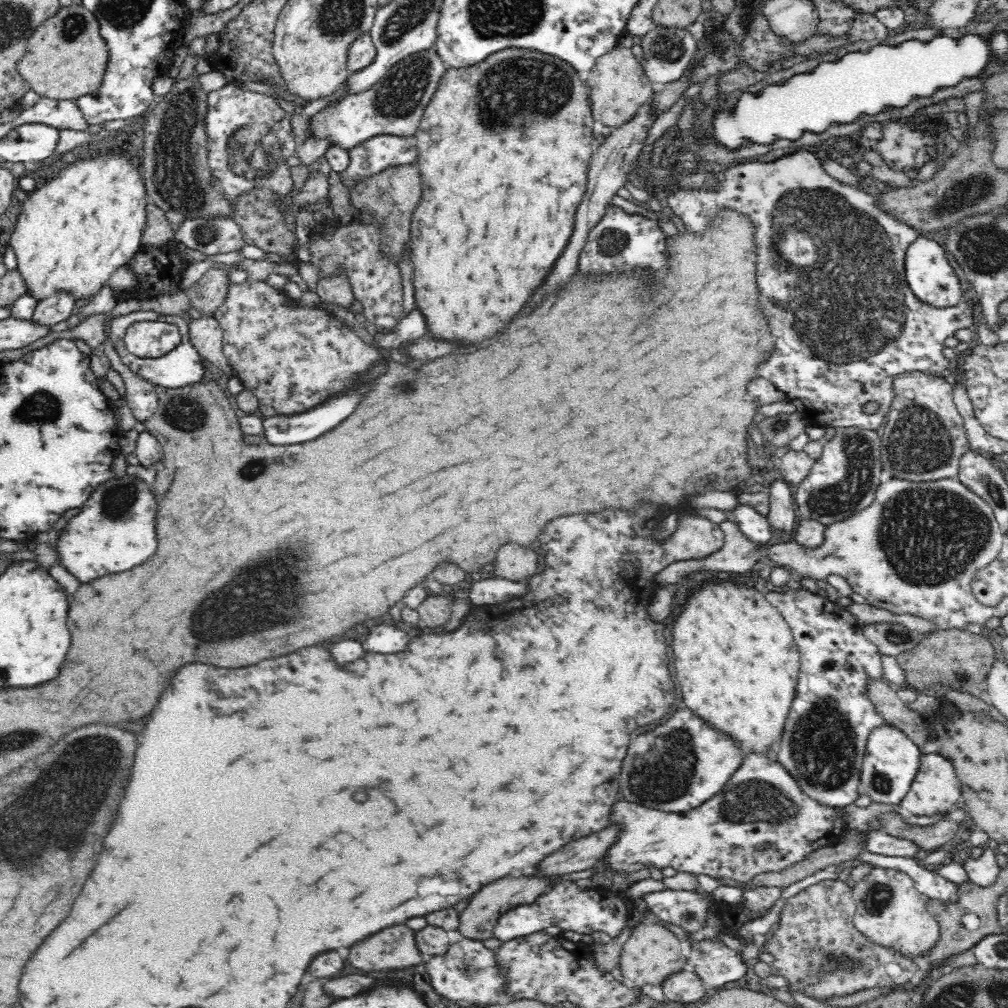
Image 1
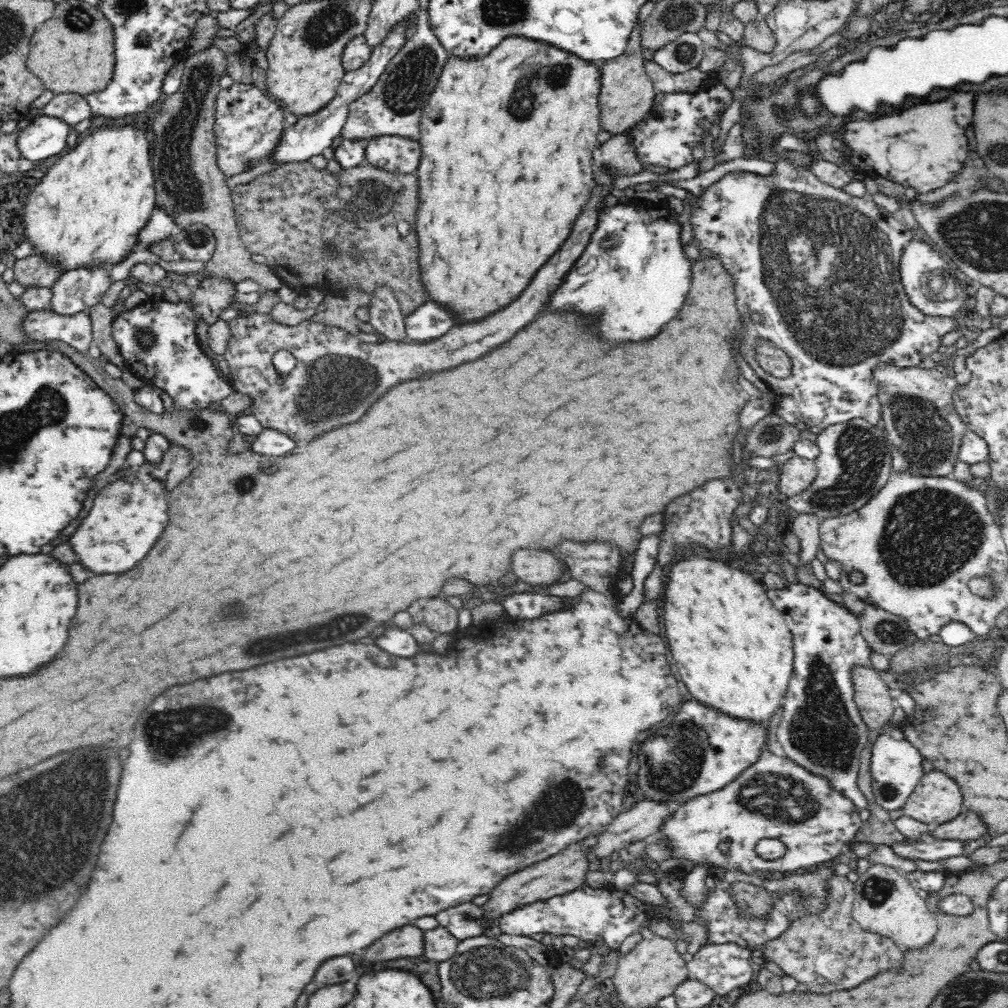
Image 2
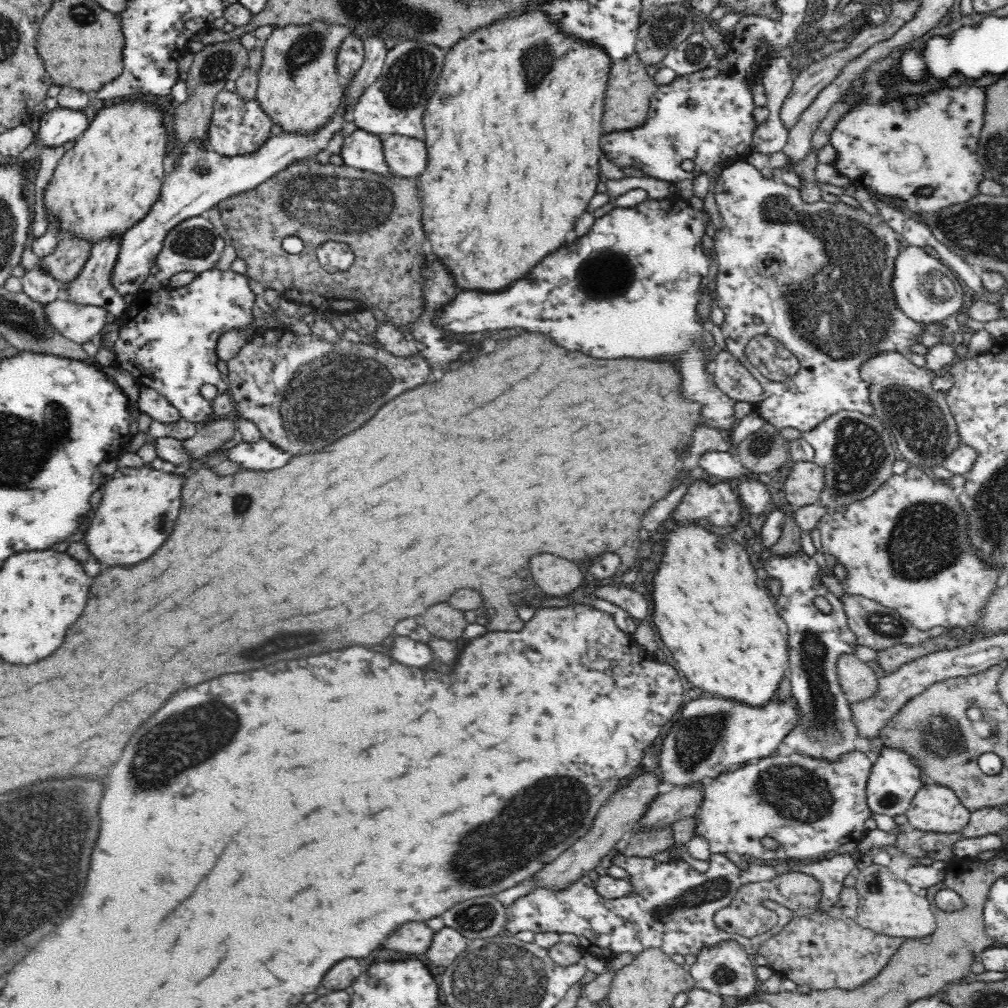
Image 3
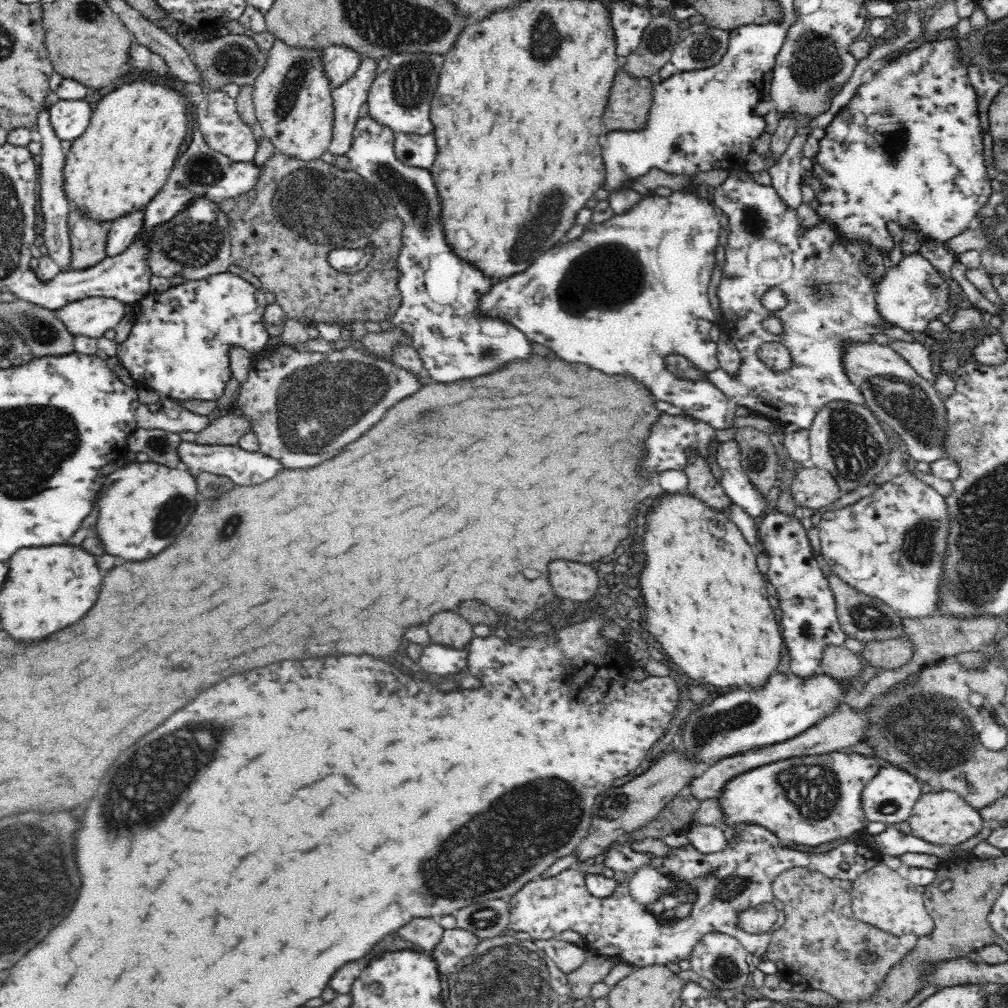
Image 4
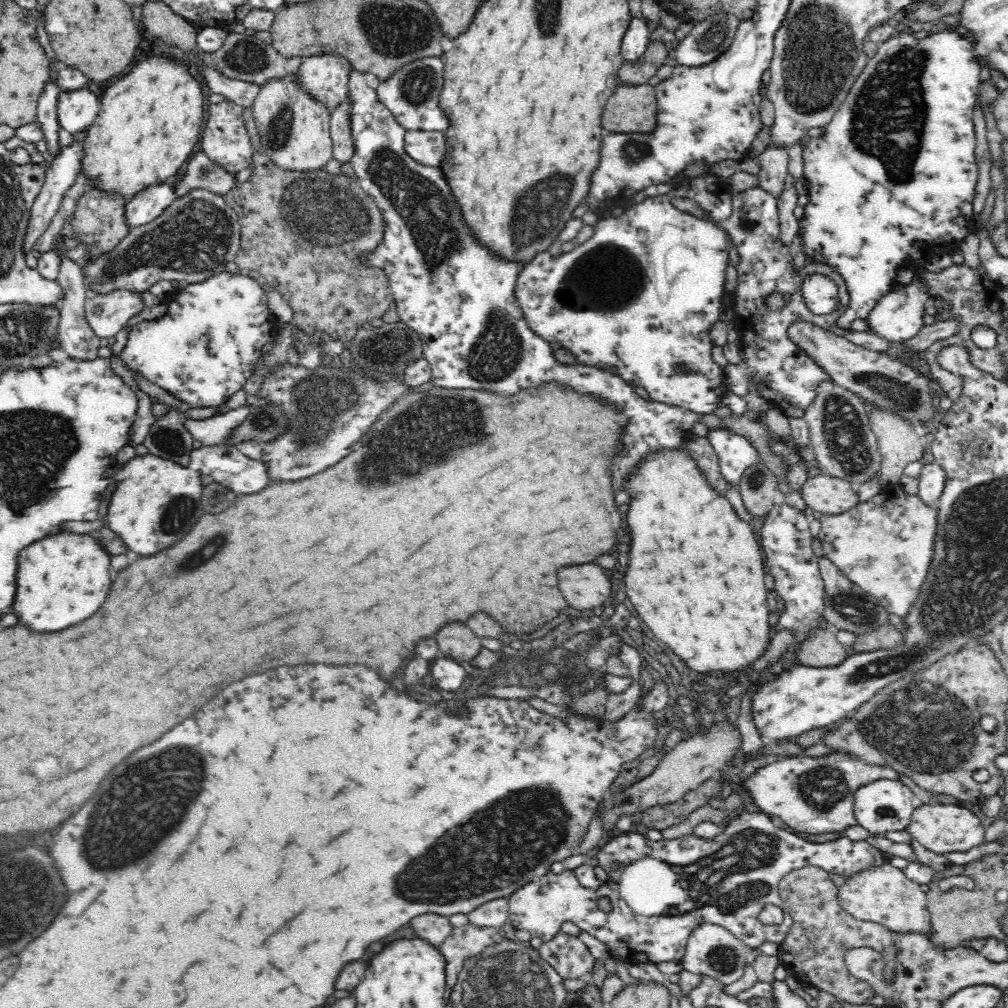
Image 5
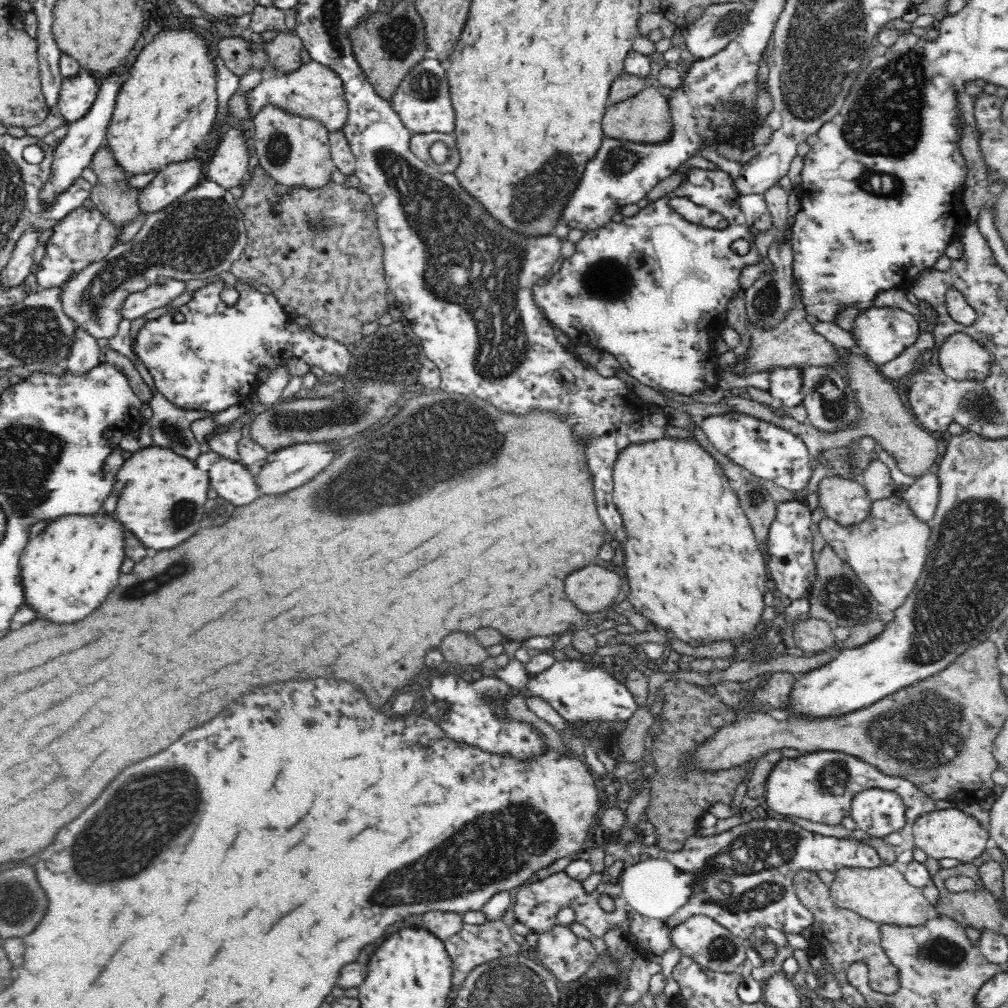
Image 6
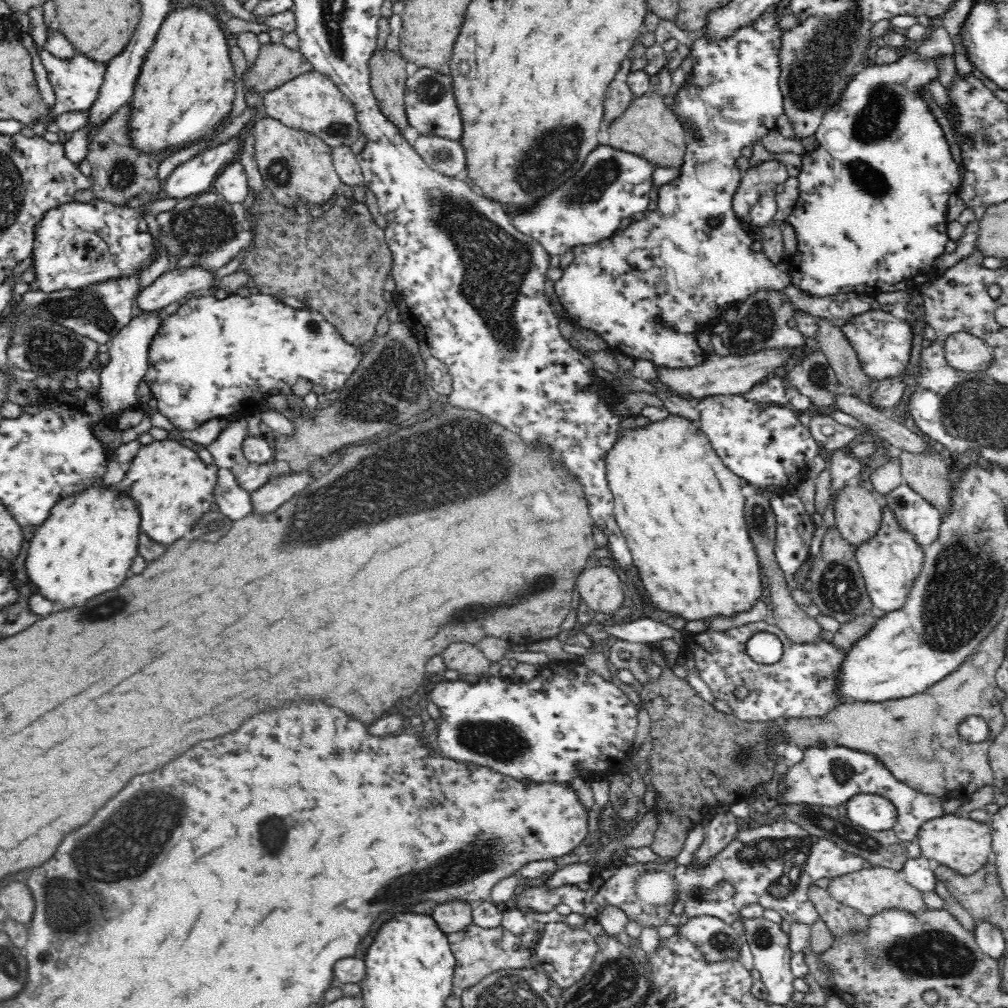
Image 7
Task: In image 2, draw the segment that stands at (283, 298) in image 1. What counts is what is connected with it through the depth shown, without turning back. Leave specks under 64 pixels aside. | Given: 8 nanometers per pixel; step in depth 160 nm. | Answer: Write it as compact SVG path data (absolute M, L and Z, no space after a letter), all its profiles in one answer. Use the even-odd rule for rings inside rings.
M608 165L594 172L592 192L564 246L546 262L546 266L542 266L532 284L514 304L478 324L451 326L443 335L427 342L387 340L368 343L347 330L312 318L290 326L276 321L270 312L262 314L250 310L228 320L230 338L223 357L229 366L229 381L235 391L254 400L254 405L246 413L252 413L263 428L278 429L294 437L299 444L304 444L320 432L332 430L336 424L359 420L366 409L382 396L382 392L386 392L386 388L398 384L400 380L412 380L412 376L426 370L442 370L468 360L472 362L492 348L504 344L550 306L554 292L564 284L564 278L574 268L599 225L606 198L615 190L614 176L618 174L618 169L608 168ZM279 350L291 353L297 360L290 372L280 373L274 367L272 357Z

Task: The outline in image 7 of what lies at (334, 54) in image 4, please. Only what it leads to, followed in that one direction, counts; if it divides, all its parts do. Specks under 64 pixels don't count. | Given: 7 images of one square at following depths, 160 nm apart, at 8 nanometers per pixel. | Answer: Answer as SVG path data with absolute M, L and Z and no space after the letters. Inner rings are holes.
M312 69L296 78L267 90L264 94L267 116L277 118L286 126L297 127L317 134L330 148L343 144L352 145L358 138L359 124L351 100L338 88L328 75Z

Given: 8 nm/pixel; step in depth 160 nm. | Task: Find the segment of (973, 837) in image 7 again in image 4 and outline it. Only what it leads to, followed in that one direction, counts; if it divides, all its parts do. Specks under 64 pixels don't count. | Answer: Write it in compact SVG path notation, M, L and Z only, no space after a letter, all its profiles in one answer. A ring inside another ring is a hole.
M953 790L922 793L911 808L907 822L911 826L912 835L926 840L926 842L946 846L964 842L973 834L980 832L984 825L978 810L970 806L970 803L967 803L960 793Z

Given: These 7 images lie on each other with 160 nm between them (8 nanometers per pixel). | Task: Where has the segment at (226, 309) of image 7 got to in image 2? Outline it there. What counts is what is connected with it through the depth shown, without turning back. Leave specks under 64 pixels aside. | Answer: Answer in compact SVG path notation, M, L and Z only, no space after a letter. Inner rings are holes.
M206 280L193 289L190 300L170 302L150 298L130 312L118 315L112 323L112 336L118 344L124 367L138 374L147 384L158 387L168 394L174 408L202 408L218 403L235 392L229 380L216 371L210 357L202 351L195 333L196 322L202 318L206 324L220 319L222 310L234 299L236 285L231 280ZM152 331L156 342L150 350L141 350L135 332Z

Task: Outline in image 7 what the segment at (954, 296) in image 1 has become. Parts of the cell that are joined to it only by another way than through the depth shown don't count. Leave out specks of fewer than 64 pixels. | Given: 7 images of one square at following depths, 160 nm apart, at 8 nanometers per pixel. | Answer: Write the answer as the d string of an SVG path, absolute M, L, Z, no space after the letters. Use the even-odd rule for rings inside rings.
M872 309L853 316L841 329L848 342L856 349L862 369L876 383L884 382L894 375L904 374L912 350L912 338L914 338L910 320L901 320L882 309Z

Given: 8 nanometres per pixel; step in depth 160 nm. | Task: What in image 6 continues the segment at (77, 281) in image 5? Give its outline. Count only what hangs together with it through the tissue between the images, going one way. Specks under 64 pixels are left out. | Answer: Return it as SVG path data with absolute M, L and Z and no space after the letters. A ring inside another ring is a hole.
M78 321L74 322L70 350L67 354L68 370L80 374L93 369L100 363L102 344L103 342L86 330L86 327L82 327Z

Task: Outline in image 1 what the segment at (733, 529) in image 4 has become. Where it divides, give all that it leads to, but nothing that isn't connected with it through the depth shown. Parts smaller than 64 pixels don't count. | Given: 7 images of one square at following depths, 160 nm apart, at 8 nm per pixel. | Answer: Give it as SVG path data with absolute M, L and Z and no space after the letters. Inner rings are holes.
M735 580L706 584L688 600L686 610L674 624L674 670L684 706L718 733L735 742L744 754L766 755L778 744L794 702L801 658L790 627L782 615L760 593L757 583L750 587Z

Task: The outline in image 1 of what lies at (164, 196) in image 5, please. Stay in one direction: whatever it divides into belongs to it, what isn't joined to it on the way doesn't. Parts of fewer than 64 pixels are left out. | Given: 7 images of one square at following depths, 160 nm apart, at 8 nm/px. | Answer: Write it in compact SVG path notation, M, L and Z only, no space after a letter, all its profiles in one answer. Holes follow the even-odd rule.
M54 294L53 297L46 298L45 301L36 305L29 321L36 326L51 327L58 322L62 322L62 320L68 320L74 304L75 301L69 294Z

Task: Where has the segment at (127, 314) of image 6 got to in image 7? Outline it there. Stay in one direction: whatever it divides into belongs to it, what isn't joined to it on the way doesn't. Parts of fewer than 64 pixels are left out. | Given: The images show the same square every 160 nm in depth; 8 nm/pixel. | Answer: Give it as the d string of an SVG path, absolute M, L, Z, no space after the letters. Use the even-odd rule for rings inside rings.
M194 267L193 269L175 269L160 275L150 286L140 291L136 306L141 312L161 311L165 306L174 304L188 293L198 295L214 287L214 272Z

